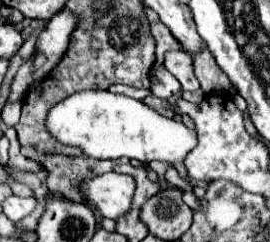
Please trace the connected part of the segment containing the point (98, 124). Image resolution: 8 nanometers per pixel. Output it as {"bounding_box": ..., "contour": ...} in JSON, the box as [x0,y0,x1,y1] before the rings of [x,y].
{"bounding_box":[47,91,197,171],"contour":[[[79,91],[53,105],[47,113],[47,131],[63,145],[77,147],[85,157],[93,159],[137,159],[143,163],[167,161],[183,171],[185,155],[197,145],[197,135],[181,121],[167,119],[127,95],[113,95],[111,91]]]}

